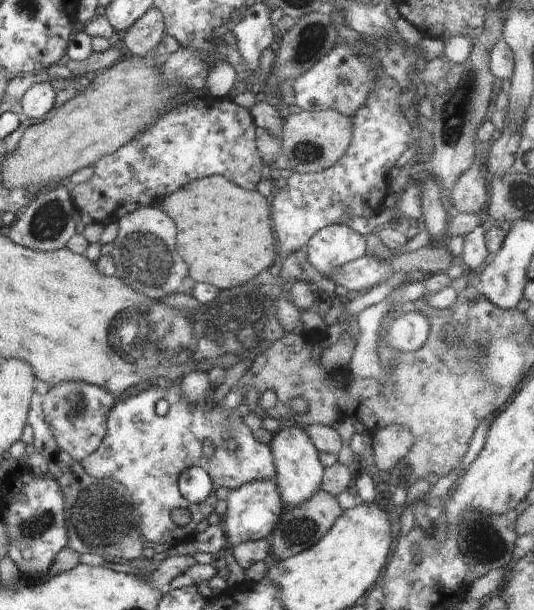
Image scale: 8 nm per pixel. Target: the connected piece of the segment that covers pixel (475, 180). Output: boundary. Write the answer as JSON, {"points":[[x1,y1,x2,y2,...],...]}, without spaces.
{"points":[[468,164,449,195,454,212,477,214,485,210,489,195,488,175,485,169]]}

